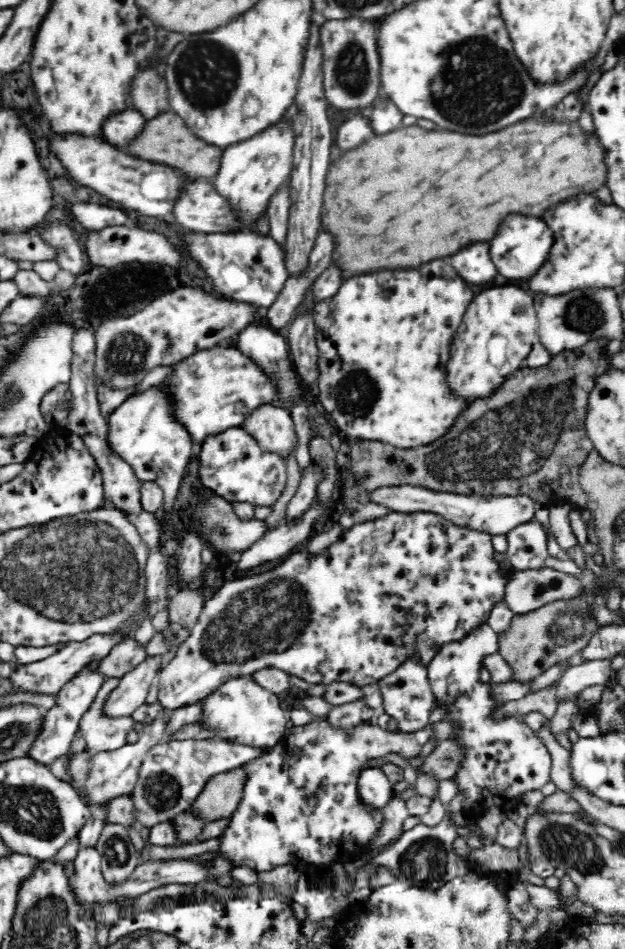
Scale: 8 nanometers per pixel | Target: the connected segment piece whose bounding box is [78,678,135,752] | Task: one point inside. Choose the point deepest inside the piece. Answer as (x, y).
(102, 734)

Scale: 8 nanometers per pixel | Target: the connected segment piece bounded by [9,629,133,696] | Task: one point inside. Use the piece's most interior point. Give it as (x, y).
(47, 676)

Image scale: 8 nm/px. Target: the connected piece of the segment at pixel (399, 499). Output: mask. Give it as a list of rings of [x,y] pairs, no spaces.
[[[384,486],[376,488],[368,496],[368,502],[380,504],[389,512],[414,513],[418,511],[433,512],[443,516],[460,528],[482,531],[492,536],[508,534],[522,524],[534,520],[536,500],[526,494],[519,495],[478,495],[454,494],[453,492],[436,492],[419,486]]]

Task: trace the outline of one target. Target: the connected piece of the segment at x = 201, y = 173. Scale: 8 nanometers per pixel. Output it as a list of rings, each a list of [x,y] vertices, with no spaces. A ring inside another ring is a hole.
[[[166,112],[166,114],[160,114],[154,120],[148,120],[146,126],[142,128],[142,132],[136,134],[128,142],[128,146],[122,148],[122,150],[140,160],[170,166],[170,168],[177,170],[189,180],[201,179],[209,181],[212,181],[218,174],[223,153],[219,148],[206,146],[206,142],[194,138],[194,134],[190,134],[184,120],[174,112]]]

